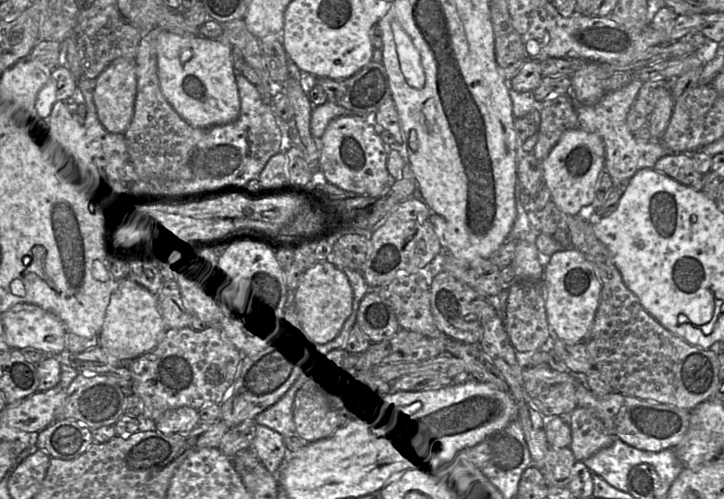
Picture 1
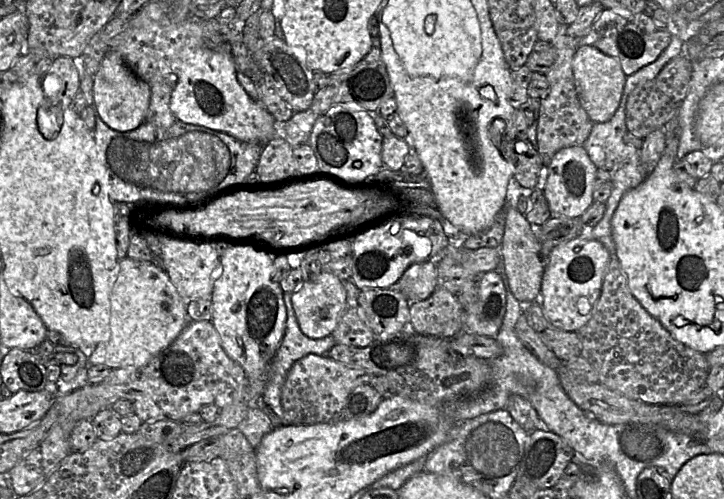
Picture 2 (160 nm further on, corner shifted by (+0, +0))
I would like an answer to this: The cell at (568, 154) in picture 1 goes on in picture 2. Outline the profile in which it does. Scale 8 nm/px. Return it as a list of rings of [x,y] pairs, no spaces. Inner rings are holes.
[[[583,146],[559,150],[547,166],[548,176],[543,190],[551,217],[579,218],[594,202],[592,197],[596,166]]]

